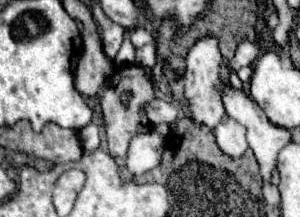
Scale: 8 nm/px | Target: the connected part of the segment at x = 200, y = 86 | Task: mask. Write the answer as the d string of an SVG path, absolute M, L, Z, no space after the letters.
M204 37L194 43L186 57L186 73L184 73L184 95L188 101L188 111L192 121L206 125L214 129L220 119L226 115L224 103L222 103L222 89L220 89L220 65L222 65L222 55L218 51L218 41L216 37Z

